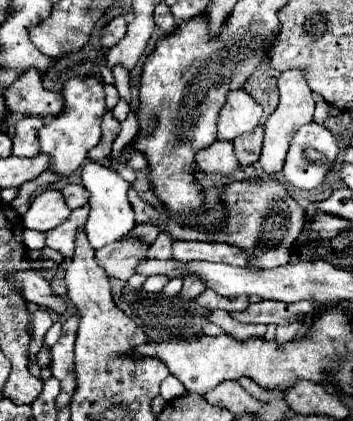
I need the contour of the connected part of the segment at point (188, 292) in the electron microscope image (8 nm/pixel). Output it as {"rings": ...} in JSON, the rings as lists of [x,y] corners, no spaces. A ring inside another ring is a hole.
{"rings":[[[195,277],[183,279],[183,289],[181,289],[179,297],[183,297],[183,299],[195,299],[195,297],[201,295],[205,289],[207,289],[205,283],[199,281],[199,279],[195,279]]]}

